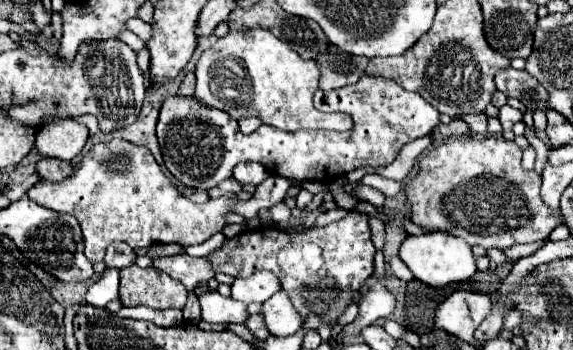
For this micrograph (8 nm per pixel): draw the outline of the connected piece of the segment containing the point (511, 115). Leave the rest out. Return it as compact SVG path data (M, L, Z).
M503 105L499 109L499 121L501 121L503 129L511 129L521 119L523 119L523 113L519 109L513 109L511 105Z

